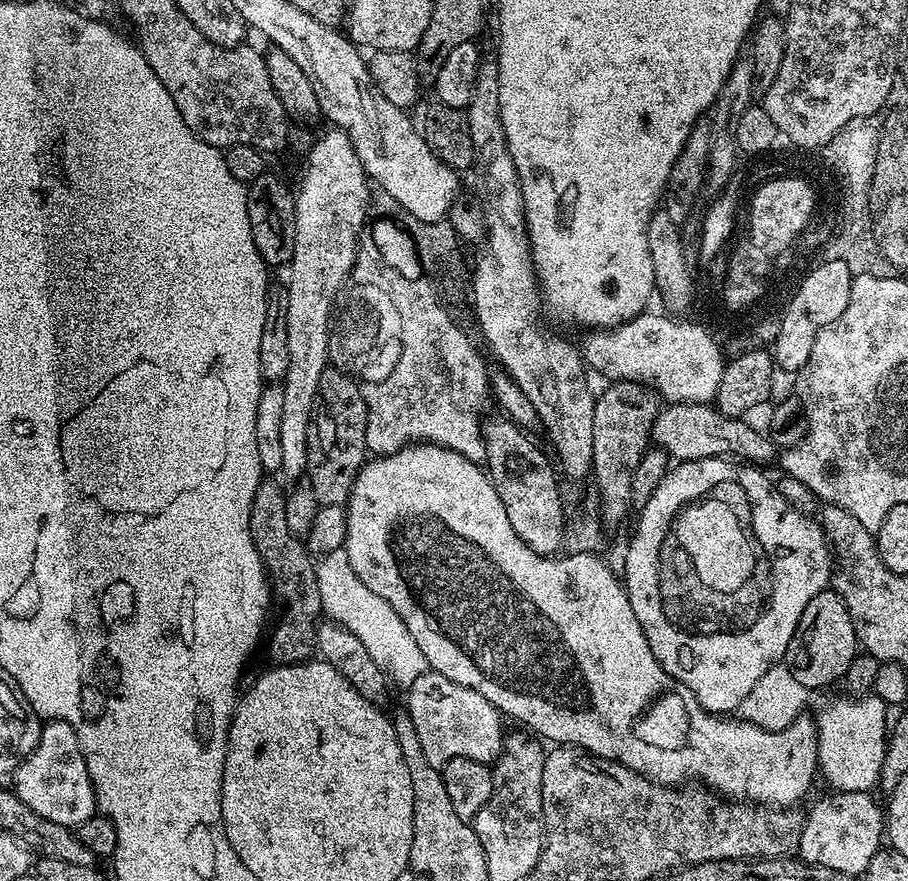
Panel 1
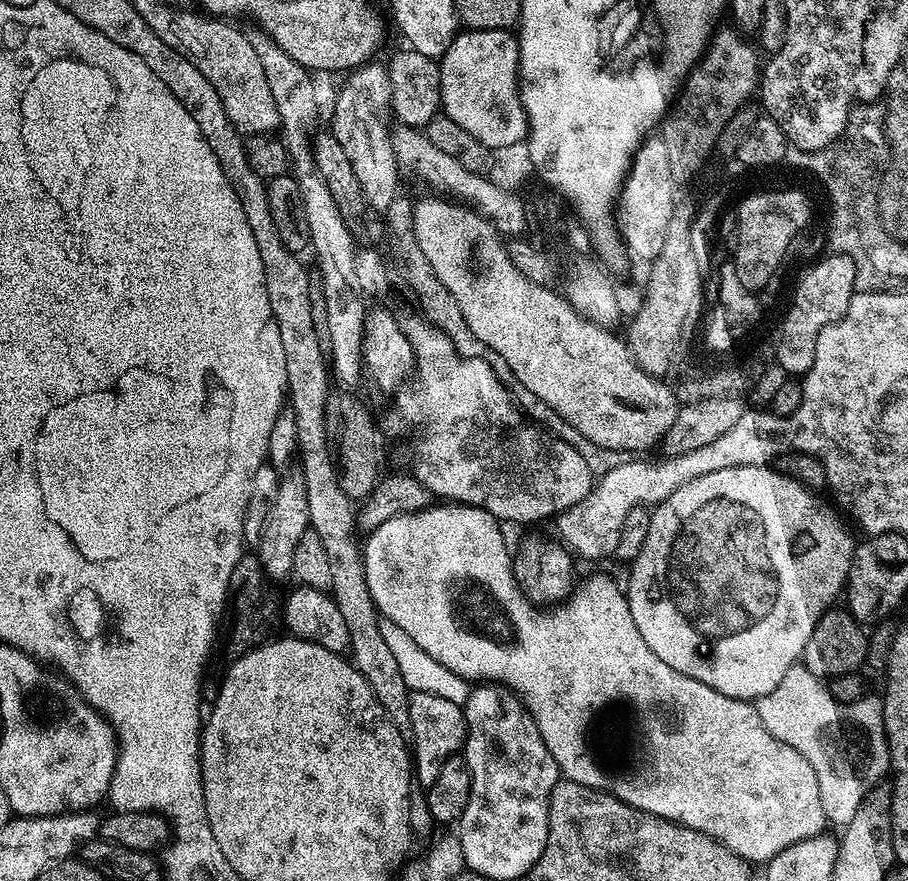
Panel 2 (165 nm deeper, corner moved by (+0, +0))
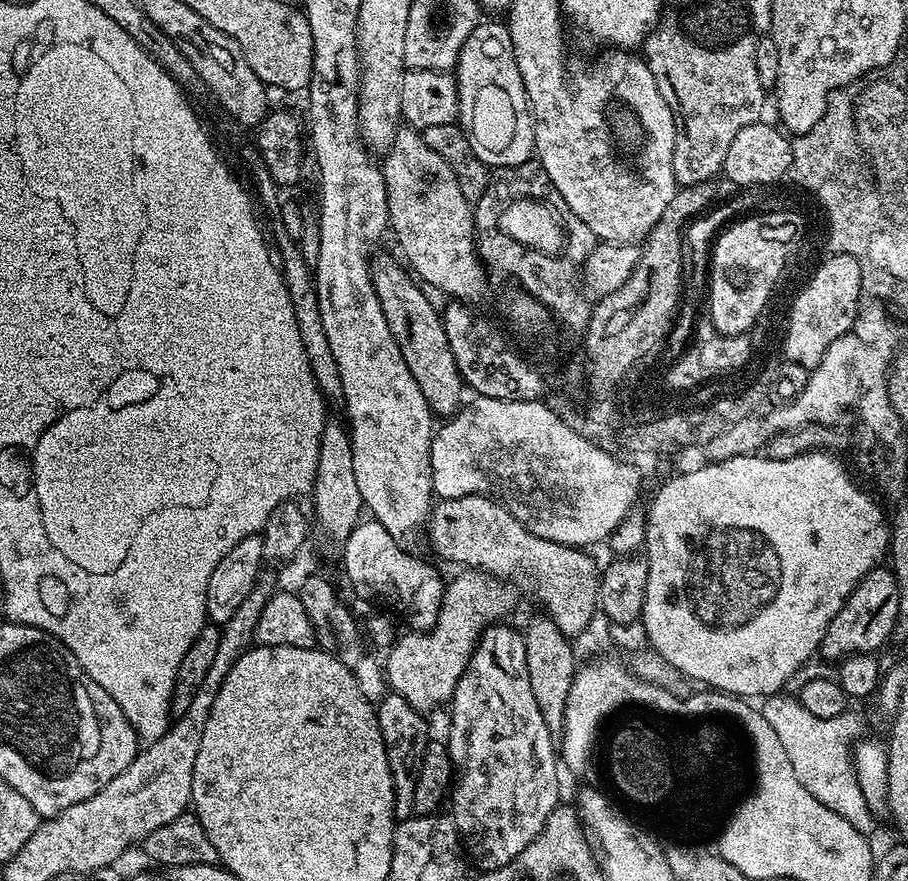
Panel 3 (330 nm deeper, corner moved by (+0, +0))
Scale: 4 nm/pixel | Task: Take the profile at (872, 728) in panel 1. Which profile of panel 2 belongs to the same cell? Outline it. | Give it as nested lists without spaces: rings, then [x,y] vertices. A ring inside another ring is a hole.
[[[797,662],[786,670],[782,682],[770,690],[770,694],[762,694],[755,700],[758,718],[762,718],[762,726],[774,734],[786,746],[792,746],[814,766],[814,774],[818,774],[818,794],[822,794],[822,810],[825,821],[829,825],[845,826],[857,813],[869,791],[879,785],[890,768],[888,759],[888,739],[884,733],[884,706],[872,694],[865,695],[863,700],[843,704],[828,693],[827,683],[821,677],[810,674],[803,662]]]

